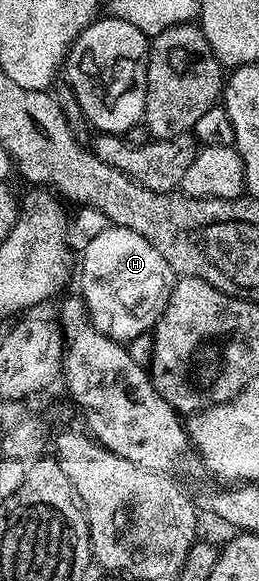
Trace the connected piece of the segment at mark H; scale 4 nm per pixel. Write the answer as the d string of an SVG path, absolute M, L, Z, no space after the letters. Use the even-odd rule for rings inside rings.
M109 225L82 251L77 278L89 319L105 336L128 343L150 332L166 308L177 274L159 249L139 233L122 226Z

